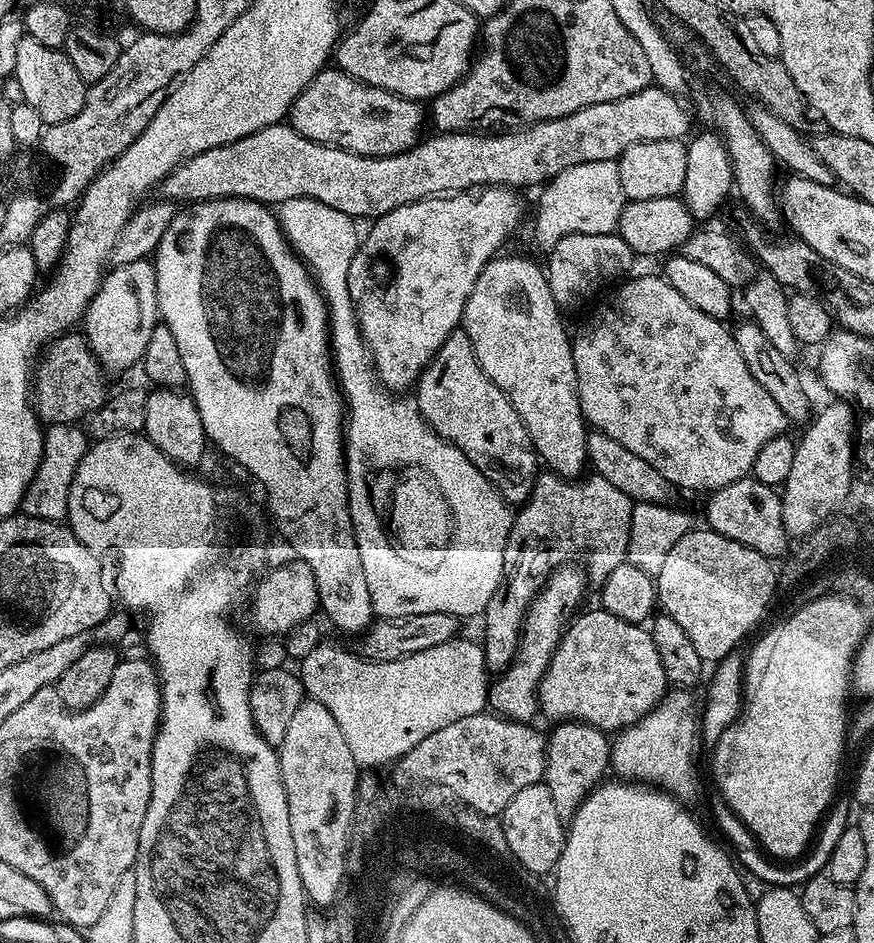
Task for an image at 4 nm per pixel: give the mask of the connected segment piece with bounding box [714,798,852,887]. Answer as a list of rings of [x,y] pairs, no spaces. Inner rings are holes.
[[[849,799],[842,800],[829,809],[827,816],[821,823],[816,841],[813,843],[811,852],[802,861],[791,865],[790,867],[779,866],[771,859],[768,859],[758,848],[755,837],[748,827],[732,812],[727,806],[720,806],[714,816],[723,836],[731,842],[737,863],[747,872],[747,870],[758,879],[764,881],[765,885],[777,887],[795,887],[803,885],[810,877],[819,875],[828,865],[831,851],[834,850],[835,843],[838,842],[839,835],[843,830],[850,826],[850,806]],[[780,867],[780,868],[778,868]],[[784,868],[790,868],[788,870]]]

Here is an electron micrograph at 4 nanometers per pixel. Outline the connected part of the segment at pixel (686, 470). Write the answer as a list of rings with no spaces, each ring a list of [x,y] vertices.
[[[663,275],[635,276],[617,283],[611,289],[613,292],[593,310],[592,317],[571,337],[580,409],[585,421],[595,431],[610,434],[614,442],[622,442],[626,450],[631,450],[632,453],[638,454],[638,458],[650,462],[650,466],[654,466],[654,470],[658,470],[658,474],[662,474],[662,478],[666,478],[668,484],[677,489],[689,488],[692,492],[704,492],[703,494],[717,492],[722,486],[730,486],[730,482],[745,479],[751,473],[754,460],[762,446],[776,436],[785,435],[789,431],[787,428],[790,428],[790,421],[786,418],[786,414],[782,414],[778,402],[774,402],[774,398],[770,398],[766,390],[762,390],[758,378],[750,374],[750,369],[746,366],[741,352],[738,351],[735,335],[729,329],[727,332],[721,321],[698,310],[694,302],[686,302],[686,298],[682,298],[682,294],[678,294],[678,290],[674,290],[674,286],[670,286],[670,282],[665,280]]]

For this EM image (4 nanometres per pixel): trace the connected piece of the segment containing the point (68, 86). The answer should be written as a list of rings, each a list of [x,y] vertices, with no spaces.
[[[27,34],[18,42],[18,55],[14,61],[12,75],[18,78],[18,86],[22,86],[24,103],[34,108],[46,126],[66,122],[82,110],[86,102],[86,87],[83,78],[74,70],[74,62],[58,48],[42,46],[42,42],[34,42]]]

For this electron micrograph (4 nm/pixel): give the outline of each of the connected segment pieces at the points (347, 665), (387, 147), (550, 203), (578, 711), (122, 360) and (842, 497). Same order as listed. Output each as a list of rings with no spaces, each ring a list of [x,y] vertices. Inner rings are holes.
[[[463,638],[394,662],[367,660],[322,640],[299,664],[305,695],[330,710],[356,764],[368,770],[395,763],[422,738],[430,738],[450,722],[485,711],[488,703],[490,673],[484,649],[477,641]]]
[[[335,66],[325,67],[292,103],[292,129],[319,144],[329,144],[363,156],[393,156],[413,148],[421,139],[426,112],[415,100],[375,88],[347,76]]]
[[[603,160],[602,162],[582,162],[578,166],[570,166],[543,185],[544,193],[540,196],[540,209],[536,212],[536,240],[551,250],[564,235],[570,234],[606,234],[615,233],[620,227],[620,215],[626,203],[622,190],[620,165],[616,160]]]
[[[599,606],[593,608],[593,612],[581,611],[581,616],[577,615],[564,629],[564,637],[558,642],[540,683],[538,708],[552,722],[589,724],[616,734],[650,714],[664,693],[669,691],[670,685],[662,670],[662,658],[658,658],[658,646],[654,646],[651,631],[638,624],[628,624],[622,618],[614,618],[614,614]]]
[[[148,260],[115,265],[100,281],[100,289],[88,304],[82,321],[82,334],[88,339],[90,350],[95,354],[101,368],[112,373],[124,372],[135,364],[137,367],[143,361],[146,342],[150,342],[150,334],[156,329],[159,310],[155,267]]]
[[[839,398],[831,401],[803,429],[804,437],[795,441],[794,462],[789,477],[780,492],[782,522],[789,537],[807,538],[820,524],[839,513],[843,504],[849,503],[854,483],[852,463],[858,460],[854,447],[858,431],[858,412],[849,401]],[[816,420],[816,421],[815,421]]]

